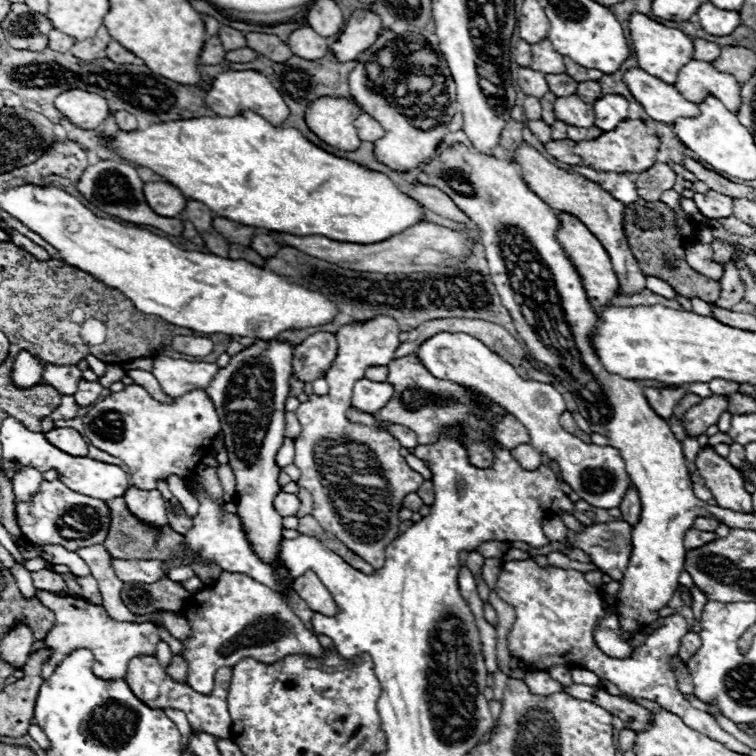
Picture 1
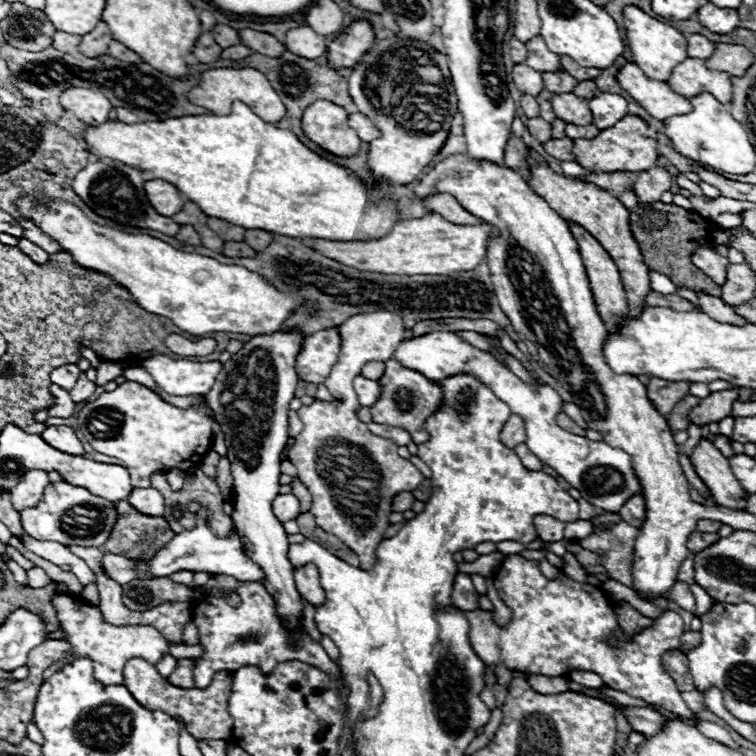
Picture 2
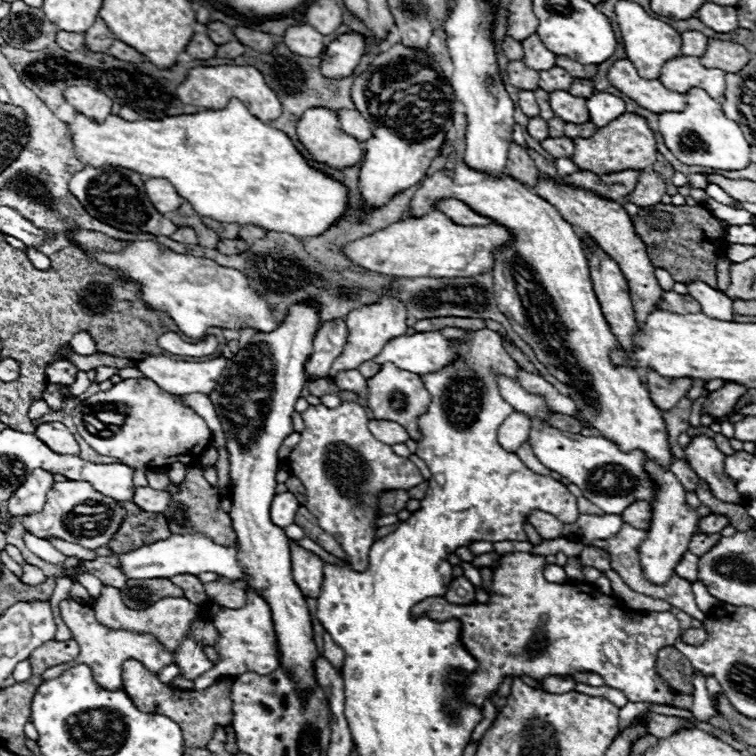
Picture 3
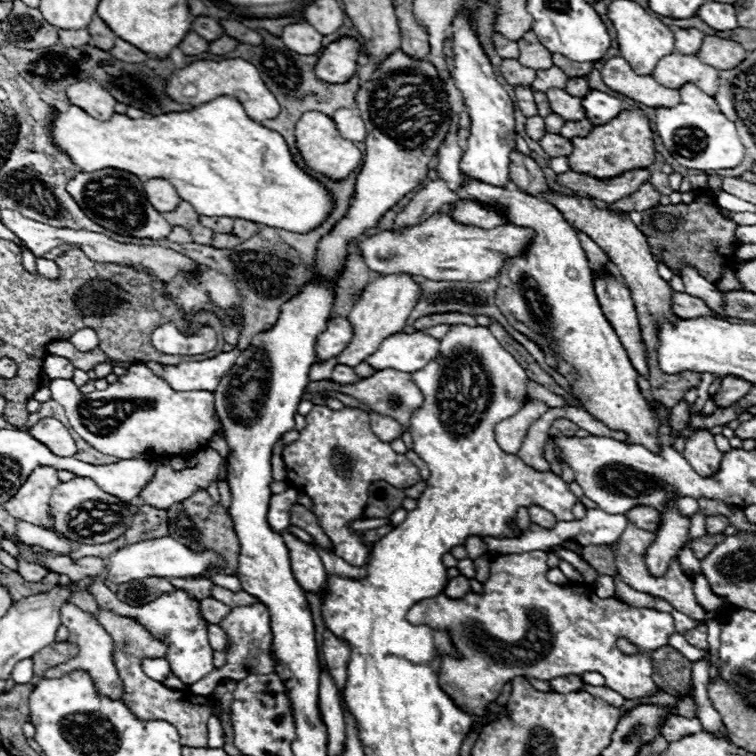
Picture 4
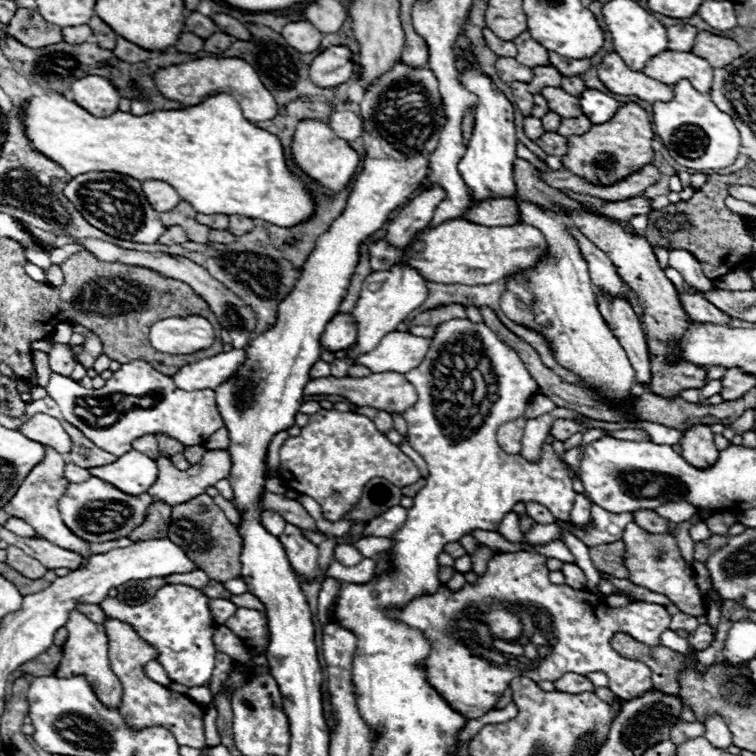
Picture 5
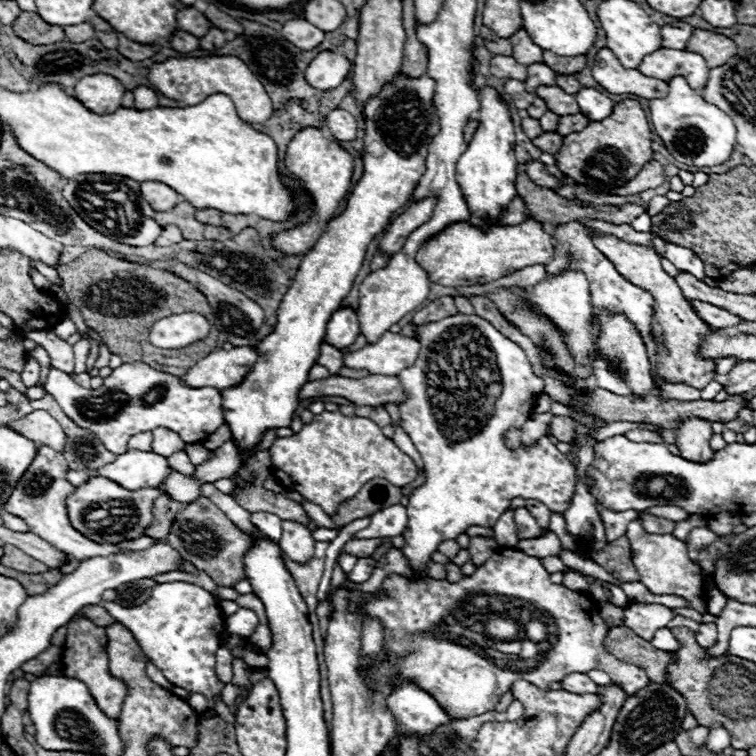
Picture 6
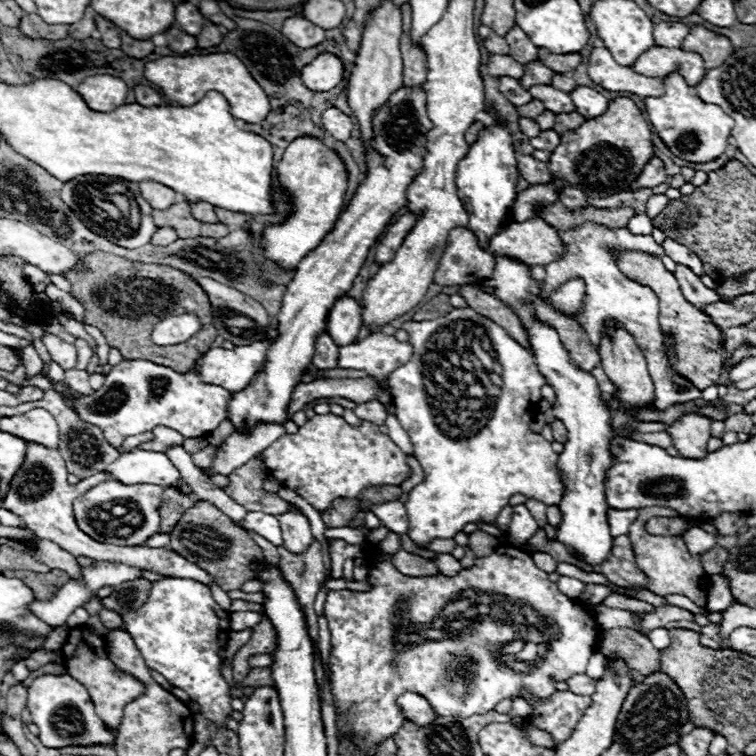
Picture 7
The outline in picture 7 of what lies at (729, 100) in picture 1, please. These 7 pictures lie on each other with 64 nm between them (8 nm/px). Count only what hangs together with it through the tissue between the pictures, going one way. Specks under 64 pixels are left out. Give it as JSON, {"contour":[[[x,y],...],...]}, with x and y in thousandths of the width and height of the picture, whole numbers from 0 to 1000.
{"contour":[[[878,61],[857,63],[854,69],[849,69],[849,74],[844,74],[844,79],[833,90],[844,98],[862,103],[878,103],[886,95],[897,95],[913,114],[921,114],[934,98],[931,79],[926,71]]]}

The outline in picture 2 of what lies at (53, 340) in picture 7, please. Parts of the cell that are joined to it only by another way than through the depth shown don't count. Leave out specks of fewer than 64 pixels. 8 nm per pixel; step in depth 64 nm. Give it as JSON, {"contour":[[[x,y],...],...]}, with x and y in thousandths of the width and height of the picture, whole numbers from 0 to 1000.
{"contour":[[[85,481],[85,484],[77,484],[66,492],[66,505],[82,511],[85,516],[95,516],[103,497],[106,497],[106,489],[101,481]]]}

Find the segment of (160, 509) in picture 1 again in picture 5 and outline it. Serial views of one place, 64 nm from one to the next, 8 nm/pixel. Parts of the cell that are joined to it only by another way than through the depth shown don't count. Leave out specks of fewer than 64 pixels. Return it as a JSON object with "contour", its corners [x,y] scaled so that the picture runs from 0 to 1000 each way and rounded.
{"contour":[[[302,593],[299,595],[288,595],[288,598],[275,598],[272,595],[270,603],[267,603],[267,608],[262,614],[251,616],[251,622],[246,622],[246,624],[230,619],[222,606],[214,606],[212,603],[209,606],[209,622],[212,622],[209,638],[196,651],[204,656],[204,661],[214,661],[214,664],[220,664],[225,669],[243,667],[246,661],[254,661],[257,656],[265,656],[267,651],[272,651],[272,646],[275,643],[283,643],[288,635],[302,632],[304,619],[307,619],[307,603],[304,603]]]}

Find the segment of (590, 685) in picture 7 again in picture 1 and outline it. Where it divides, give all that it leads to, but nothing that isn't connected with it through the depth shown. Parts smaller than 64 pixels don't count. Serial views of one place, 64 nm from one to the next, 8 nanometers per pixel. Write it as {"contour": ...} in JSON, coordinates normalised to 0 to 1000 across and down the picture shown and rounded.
{"contour":[[[698,886],[696,894],[693,894],[693,902],[698,905],[701,915],[706,915],[712,921],[725,921],[725,918],[733,918],[733,915],[743,913],[738,899],[733,899],[728,892],[712,889],[712,886]]]}

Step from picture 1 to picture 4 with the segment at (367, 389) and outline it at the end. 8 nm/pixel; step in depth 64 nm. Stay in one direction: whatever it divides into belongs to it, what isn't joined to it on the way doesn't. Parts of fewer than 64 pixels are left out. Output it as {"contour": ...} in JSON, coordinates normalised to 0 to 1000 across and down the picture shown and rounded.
{"contour":[[[444,481],[442,492],[439,492],[439,503],[450,505],[450,508],[463,508],[463,505],[474,505],[476,500],[468,495],[466,487],[460,487],[455,481]]]}

